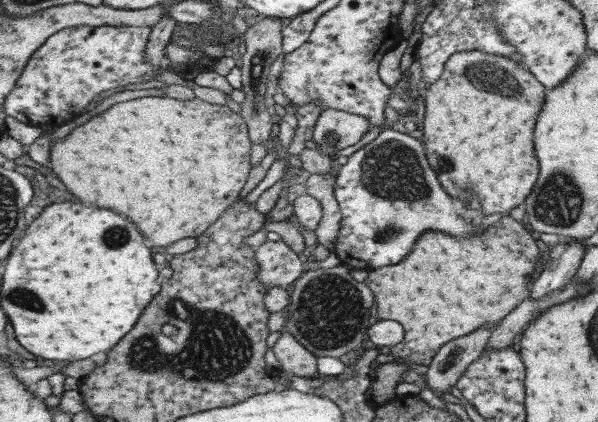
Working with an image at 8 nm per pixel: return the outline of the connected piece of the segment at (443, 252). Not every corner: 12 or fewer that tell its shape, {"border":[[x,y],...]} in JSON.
{"border":[[504,217],[468,239],[430,231],[369,271],[388,351],[429,365],[528,297],[541,251]]}

